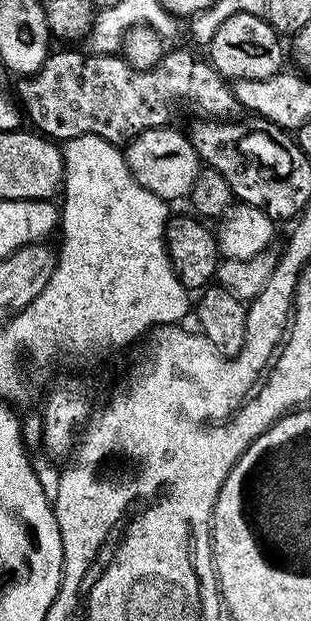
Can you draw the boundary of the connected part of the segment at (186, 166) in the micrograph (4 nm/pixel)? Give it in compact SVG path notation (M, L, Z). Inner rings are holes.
M174 127L144 130L132 136L130 143L124 148L126 165L132 178L136 178L136 182L140 182L144 190L156 194L156 198L167 202L185 201L190 191L194 189L194 183L200 171L200 161L189 135L183 129L181 132Z

